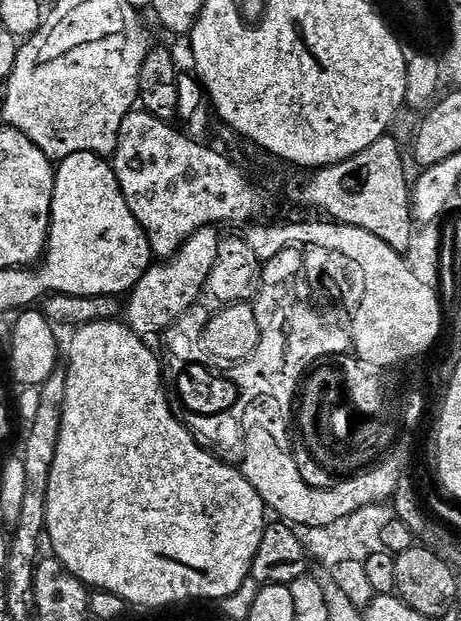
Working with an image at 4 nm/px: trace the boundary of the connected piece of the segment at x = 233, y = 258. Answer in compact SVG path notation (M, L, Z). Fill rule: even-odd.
M231 234L227 238L222 237L217 244L217 254L212 263L209 275L204 279L203 302L189 307L178 320L172 324L172 331L202 332L204 333L213 311L220 311L224 306L234 303L246 303L252 301L261 283L262 261L254 252L254 248L244 237L240 238Z

